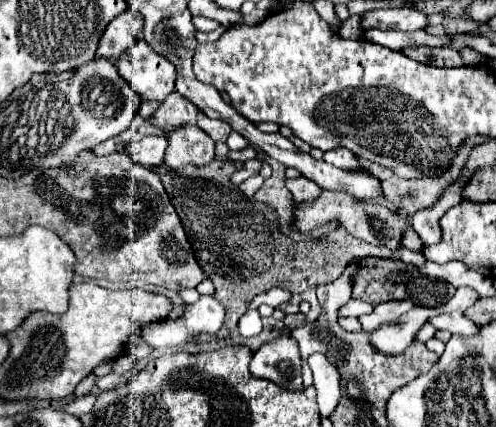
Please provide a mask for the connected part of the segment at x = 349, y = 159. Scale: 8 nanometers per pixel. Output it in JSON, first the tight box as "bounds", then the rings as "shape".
{"bounds":[323,147,359,169],"shape":[[[337,147],[337,149],[333,149],[333,151],[325,151],[323,159],[325,159],[327,163],[339,167],[339,169],[349,169],[349,167],[359,165],[357,157],[355,157],[349,149],[345,149],[345,147]]]}

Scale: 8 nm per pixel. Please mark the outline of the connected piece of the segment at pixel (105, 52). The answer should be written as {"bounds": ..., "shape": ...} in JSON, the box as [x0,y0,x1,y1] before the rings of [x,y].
{"bounds":[97,7,143,59],"shape":[[[131,7],[125,9],[107,25],[105,33],[101,35],[97,57],[117,59],[123,51],[127,51],[135,43],[135,39],[141,33],[141,27],[143,27],[141,15],[137,15],[137,11],[133,11]]]}

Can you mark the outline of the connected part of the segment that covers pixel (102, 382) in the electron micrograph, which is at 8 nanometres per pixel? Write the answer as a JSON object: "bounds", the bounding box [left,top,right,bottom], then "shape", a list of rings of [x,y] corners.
{"bounds":[95,373,125,391],"shape":[[[111,373],[111,375],[99,377],[95,385],[97,385],[101,391],[107,391],[107,389],[115,389],[121,381],[125,381],[125,377],[123,377],[123,375],[119,375],[119,373]]]}

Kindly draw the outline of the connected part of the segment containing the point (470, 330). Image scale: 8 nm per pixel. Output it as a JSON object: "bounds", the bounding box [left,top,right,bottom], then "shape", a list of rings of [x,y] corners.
{"bounds":[429,311,477,337],"shape":[[[453,311],[453,313],[441,313],[441,315],[435,315],[433,319],[429,319],[429,323],[437,329],[445,329],[449,333],[457,333],[461,337],[471,337],[477,329],[475,329],[475,323],[465,319],[461,313]]]}

